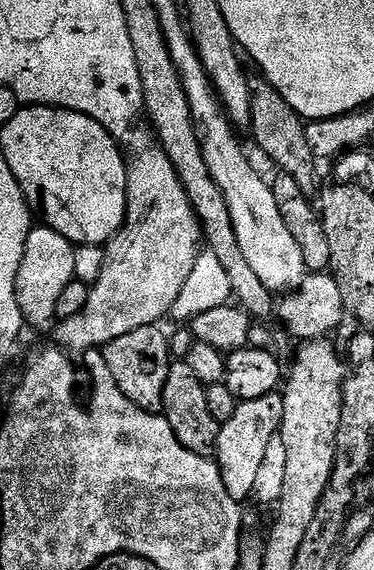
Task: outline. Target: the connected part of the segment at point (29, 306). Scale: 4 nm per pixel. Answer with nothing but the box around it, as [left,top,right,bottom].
[16,226,75,328]

